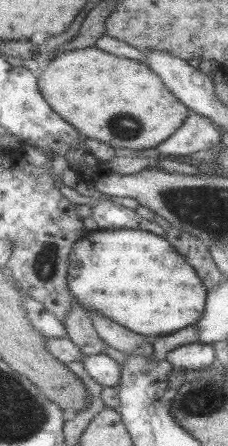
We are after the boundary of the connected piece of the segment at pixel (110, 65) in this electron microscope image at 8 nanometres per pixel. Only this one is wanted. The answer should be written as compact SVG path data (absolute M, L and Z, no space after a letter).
M89 47L81 50L74 50L64 54L58 54L56 57L52 57L51 62L39 72L40 87L48 98L49 103L53 105L53 108L61 116L65 117L67 121L73 123L77 129L83 131L83 134L97 139L101 142L111 144L115 148L133 148L133 150L143 150L144 148L158 148L162 142L167 142L183 125L187 122L187 119L192 115L193 111L191 107L187 106L170 88L165 84L164 78L161 74L157 74L157 71L149 66L147 63L141 63L141 61L133 60L131 58L125 58L117 56L111 52L107 52L101 48Z

